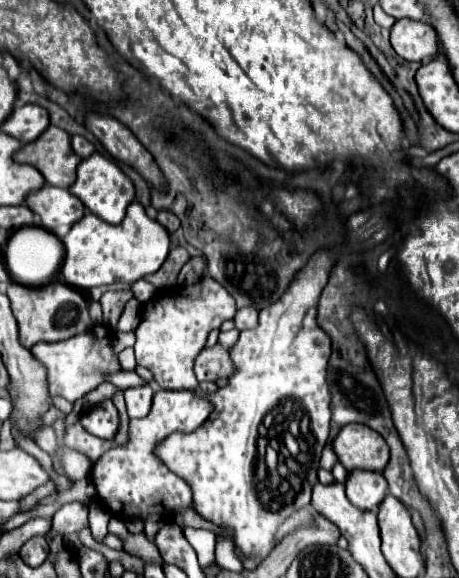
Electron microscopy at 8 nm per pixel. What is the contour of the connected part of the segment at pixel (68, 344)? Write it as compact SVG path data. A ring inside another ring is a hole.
M97 323L93 325L89 331L79 333L67 341L57 341L57 343L37 343L31 347L31 353L43 361L43 365L47 367L47 379L49 379L49 393L51 397L61 395L67 401L75 403L77 399L81 399L83 395L87 395L89 391L93 391L95 387L99 387L105 381L105 375L113 375L123 371L117 359L117 353L113 351L111 345L111 335L113 331L103 325Z

